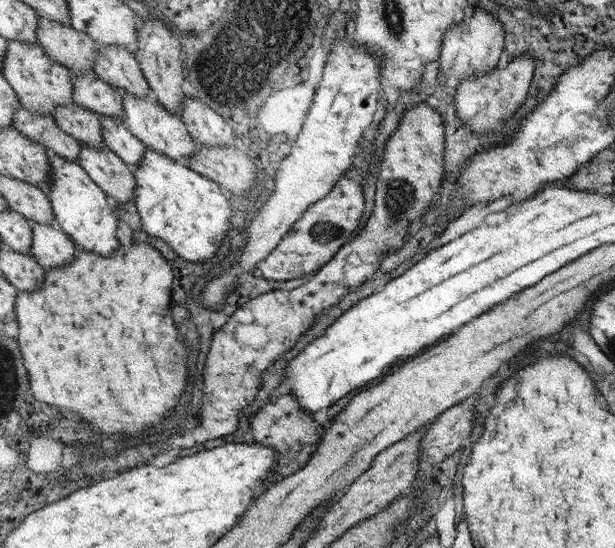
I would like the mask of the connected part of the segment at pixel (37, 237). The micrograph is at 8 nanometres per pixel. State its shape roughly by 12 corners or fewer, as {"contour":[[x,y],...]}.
{"contour":[[32,222],[32,256],[46,270],[74,260],[56,224]]}

